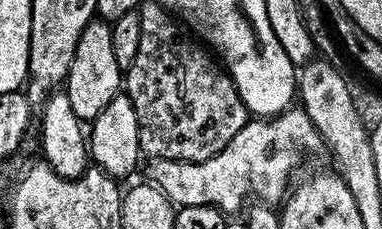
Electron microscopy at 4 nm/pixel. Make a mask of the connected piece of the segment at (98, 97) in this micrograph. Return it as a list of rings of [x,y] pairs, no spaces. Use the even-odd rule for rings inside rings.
[[[92,18],[81,30],[81,38],[77,42],[77,50],[73,54],[73,62],[69,66],[69,74],[65,81],[65,91],[69,103],[73,105],[73,114],[84,122],[90,122],[109,106],[109,102],[121,92],[121,69],[117,66],[117,58],[113,54],[113,34],[111,25],[102,18]]]

